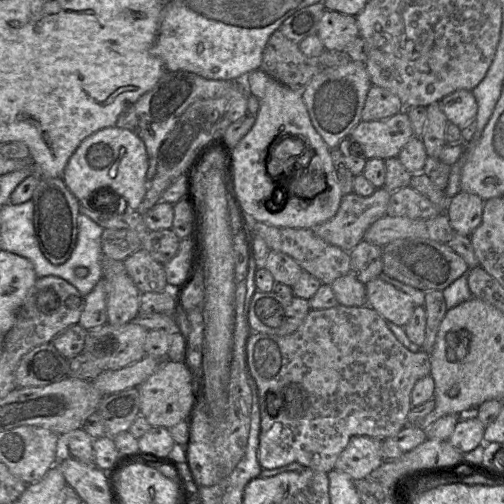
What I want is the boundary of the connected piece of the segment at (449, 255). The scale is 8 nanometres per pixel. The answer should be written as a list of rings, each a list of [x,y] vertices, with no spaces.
[[[424,238],[397,239],[382,247],[382,259],[383,273],[424,292],[443,291],[469,271],[465,260],[447,244]]]

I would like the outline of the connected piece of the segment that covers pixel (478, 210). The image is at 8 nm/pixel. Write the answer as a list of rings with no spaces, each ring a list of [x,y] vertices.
[[[460,191],[448,200],[446,215],[457,234],[470,236],[482,220],[484,200],[478,195]]]

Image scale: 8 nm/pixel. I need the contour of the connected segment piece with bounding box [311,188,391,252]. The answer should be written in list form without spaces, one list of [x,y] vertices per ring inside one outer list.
[[[377,188],[368,197],[346,194],[337,213],[311,229],[327,243],[350,252],[363,241],[368,228],[386,216],[390,195],[391,192],[385,188]]]

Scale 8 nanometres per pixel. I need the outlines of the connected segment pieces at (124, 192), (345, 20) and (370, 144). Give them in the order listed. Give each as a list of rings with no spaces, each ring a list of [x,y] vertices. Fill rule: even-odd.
[[[117,126],[96,131],[85,138],[69,158],[61,178],[82,206],[89,206],[89,198],[99,191],[118,195],[126,201],[126,208],[136,211],[146,193],[148,156],[143,141],[128,129]]]
[[[326,9],[317,35],[326,50],[344,51],[351,42],[360,37],[356,16]]]
[[[405,110],[382,120],[360,121],[349,137],[360,144],[366,159],[396,158],[412,138],[413,130]]]

